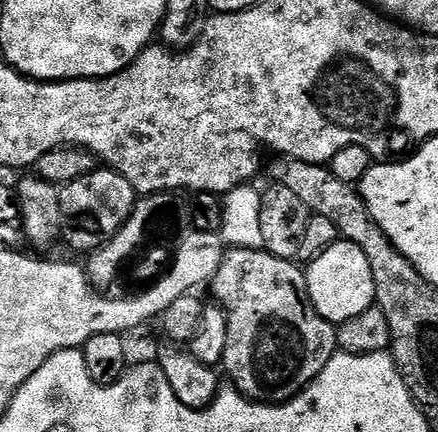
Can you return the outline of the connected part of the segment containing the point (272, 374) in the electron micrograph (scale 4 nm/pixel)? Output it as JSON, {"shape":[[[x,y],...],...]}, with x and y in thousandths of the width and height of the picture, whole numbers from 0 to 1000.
{"shape":[[[525,574],[514,586],[505,616],[493,625],[484,650],[486,667],[491,685],[486,685],[486,692],[516,720],[516,734],[521,736],[521,801],[511,801],[505,850],[509,854],[516,852],[516,870],[525,877],[518,882],[543,900],[543,910],[550,917],[564,917],[582,935],[648,935],[671,917],[683,917],[731,866],[731,856],[740,856],[740,847],[749,847],[749,838],[765,815],[774,813],[772,762],[753,743],[742,741],[717,713],[717,704],[710,699],[708,683],[703,681],[699,632],[674,604],[630,597],[621,586],[594,574]]]}

